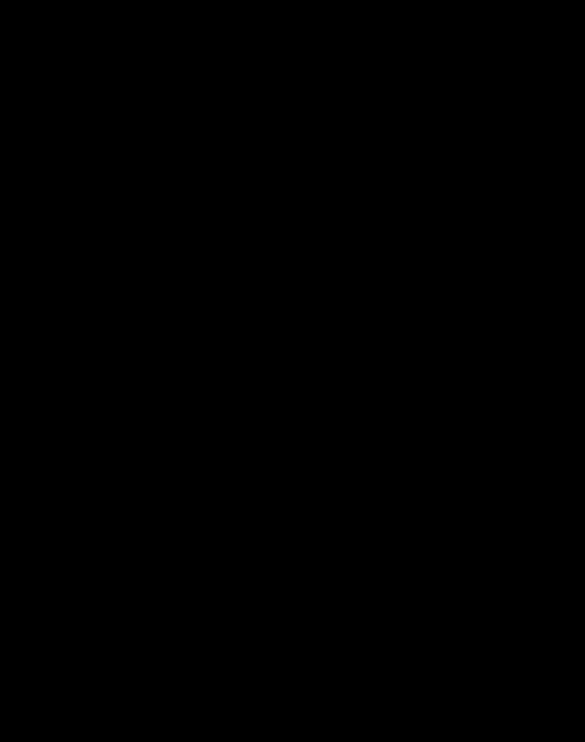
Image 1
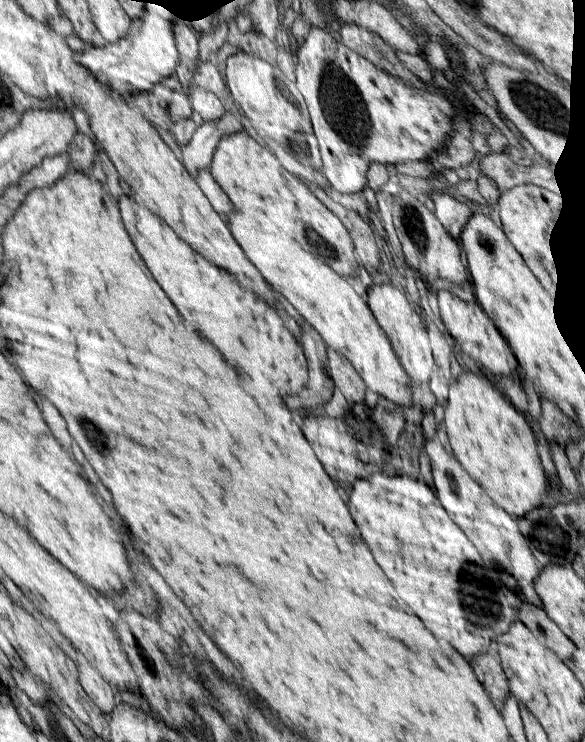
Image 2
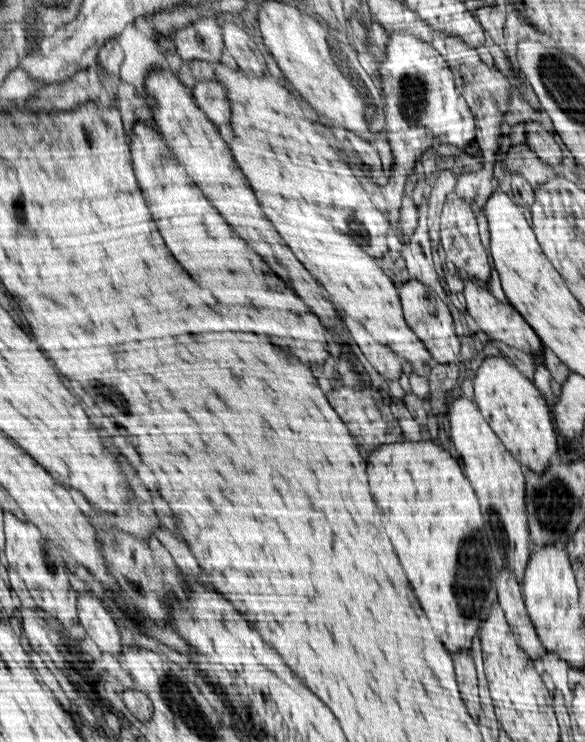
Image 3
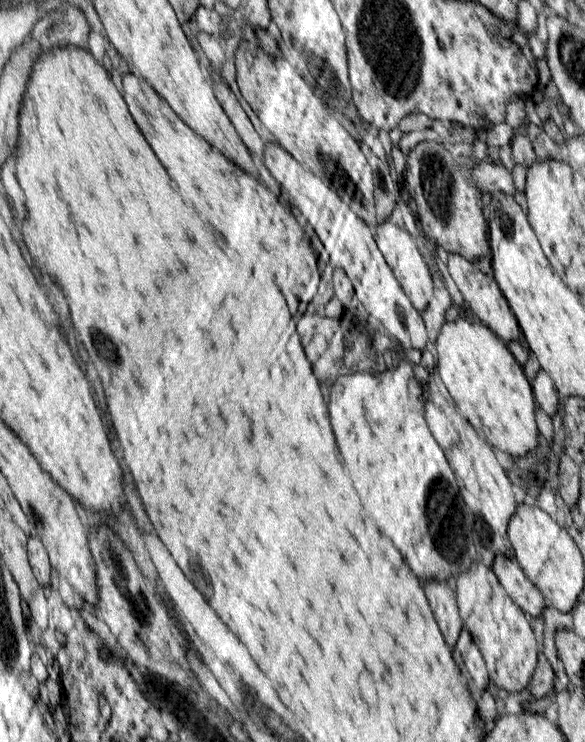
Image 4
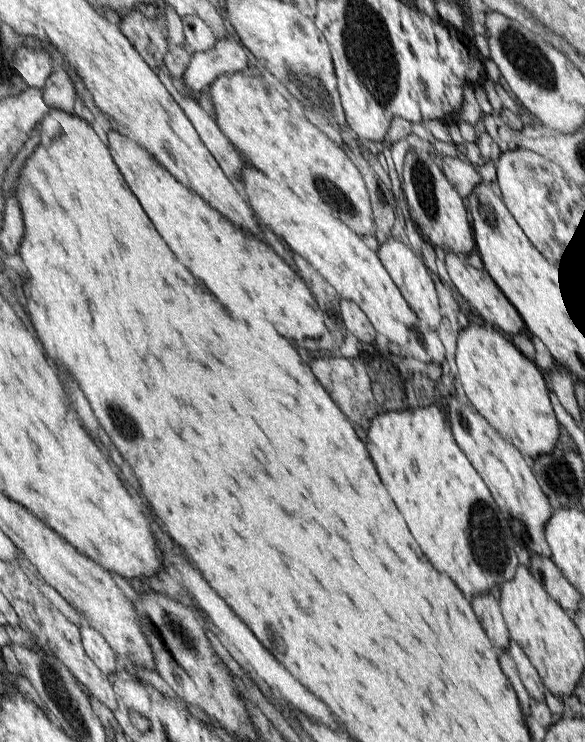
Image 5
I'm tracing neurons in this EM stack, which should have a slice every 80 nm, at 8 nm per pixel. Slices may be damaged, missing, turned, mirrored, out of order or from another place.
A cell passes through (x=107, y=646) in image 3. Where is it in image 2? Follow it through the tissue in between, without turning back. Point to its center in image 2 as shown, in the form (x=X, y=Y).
(x=100, y=690)

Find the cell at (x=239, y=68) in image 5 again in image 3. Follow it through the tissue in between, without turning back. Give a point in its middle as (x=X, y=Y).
(x=213, y=99)

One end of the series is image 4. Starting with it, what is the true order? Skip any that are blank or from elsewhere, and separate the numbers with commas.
4, 5, 2, 3

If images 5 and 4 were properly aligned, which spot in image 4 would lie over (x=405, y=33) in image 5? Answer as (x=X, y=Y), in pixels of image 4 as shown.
(x=442, y=35)

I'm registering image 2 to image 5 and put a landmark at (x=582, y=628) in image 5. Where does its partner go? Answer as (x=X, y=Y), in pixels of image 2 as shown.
(x=581, y=675)

